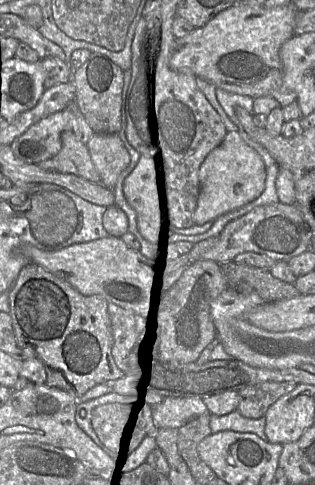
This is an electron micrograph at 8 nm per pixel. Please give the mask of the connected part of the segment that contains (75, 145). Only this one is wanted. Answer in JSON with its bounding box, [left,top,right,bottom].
[53,130,99,182]

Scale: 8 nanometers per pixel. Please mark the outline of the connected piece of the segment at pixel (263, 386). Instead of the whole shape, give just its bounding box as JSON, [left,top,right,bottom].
[237,381,299,419]

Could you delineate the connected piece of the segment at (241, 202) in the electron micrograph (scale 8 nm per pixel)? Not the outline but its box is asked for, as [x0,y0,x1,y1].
[193,131,266,225]

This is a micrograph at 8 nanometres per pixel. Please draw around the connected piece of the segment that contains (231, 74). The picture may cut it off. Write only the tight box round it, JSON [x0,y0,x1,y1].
[172,4,298,108]

